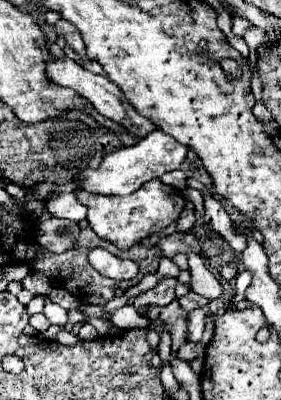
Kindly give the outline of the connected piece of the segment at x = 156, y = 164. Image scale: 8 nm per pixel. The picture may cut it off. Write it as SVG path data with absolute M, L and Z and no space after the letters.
M153 131L145 139L141 139L133 147L123 147L115 153L109 153L103 157L99 169L83 169L73 177L77 181L77 189L85 189L89 193L99 193L99 195L129 195L137 191L143 183L161 177L167 171L179 169L187 155L187 147L175 141L171 135L163 131Z

